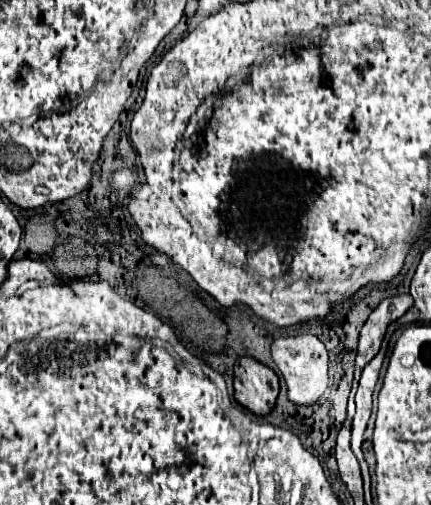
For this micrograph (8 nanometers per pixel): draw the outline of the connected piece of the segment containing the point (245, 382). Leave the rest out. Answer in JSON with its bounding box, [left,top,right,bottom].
[235,358,279,416]

